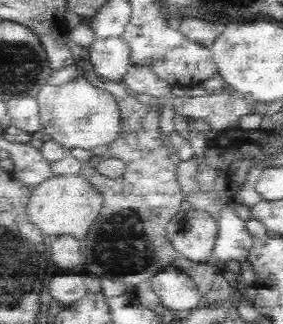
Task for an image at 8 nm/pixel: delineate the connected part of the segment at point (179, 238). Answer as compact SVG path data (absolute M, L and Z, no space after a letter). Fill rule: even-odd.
M199 210L178 211L166 227L166 236L182 257L208 263L218 237L217 220Z

